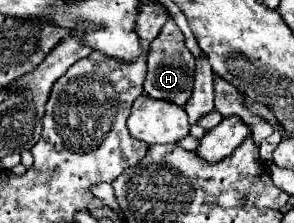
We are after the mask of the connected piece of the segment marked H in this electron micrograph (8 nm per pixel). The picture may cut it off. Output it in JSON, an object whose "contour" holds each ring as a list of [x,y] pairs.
{"contour":[[[171,20],[165,22],[161,34],[151,42],[149,58],[147,58],[147,78],[145,78],[145,92],[143,96],[157,98],[157,100],[167,100],[177,106],[183,106],[193,92],[193,82],[195,82],[195,58],[187,50],[183,34],[179,26]]]}

